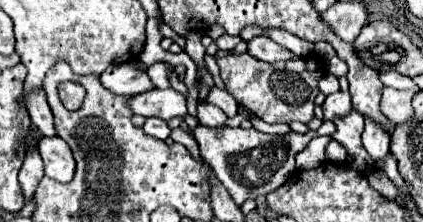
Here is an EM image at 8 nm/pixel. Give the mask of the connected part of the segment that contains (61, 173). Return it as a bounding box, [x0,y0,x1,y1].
[39,138,75,182]

